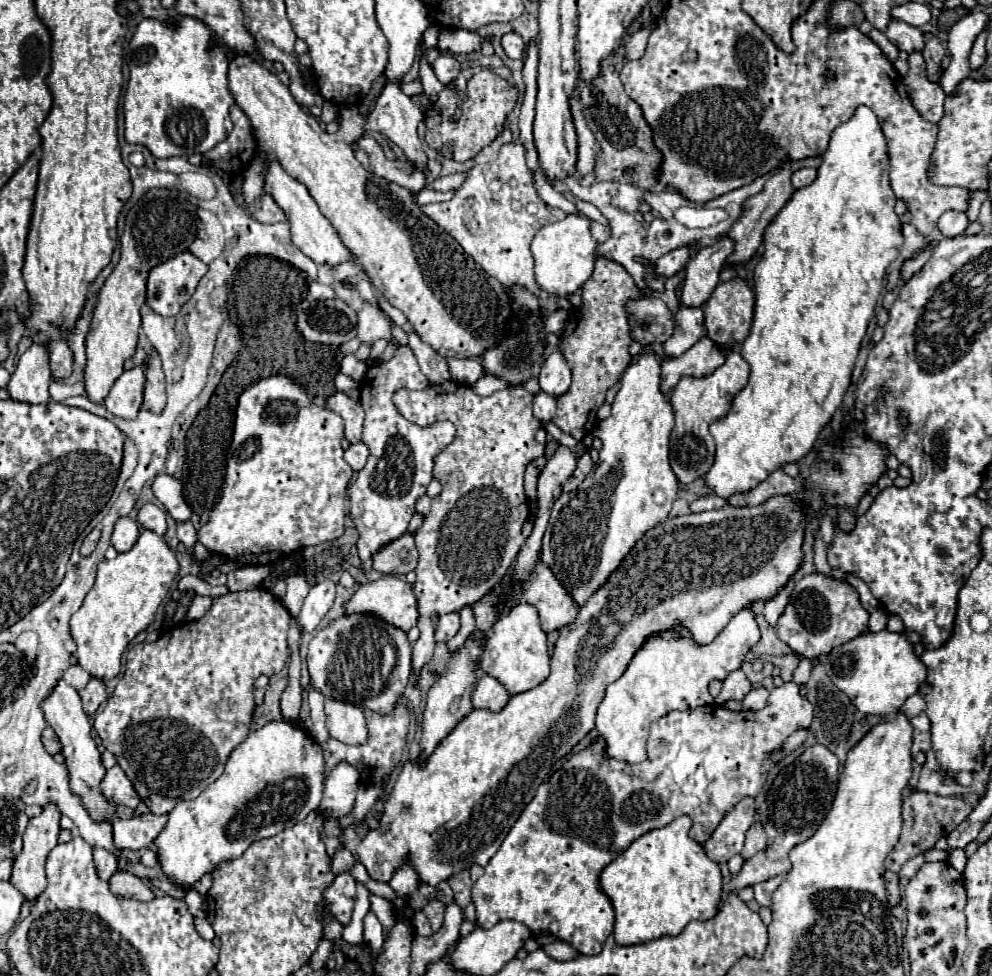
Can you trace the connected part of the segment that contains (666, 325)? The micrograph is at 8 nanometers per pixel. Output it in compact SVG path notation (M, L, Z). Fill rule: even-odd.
M639 299L629 301L627 309L631 313L631 325L633 325L633 339L641 345L653 345L653 343L665 343L673 335L675 319L669 307L657 299Z

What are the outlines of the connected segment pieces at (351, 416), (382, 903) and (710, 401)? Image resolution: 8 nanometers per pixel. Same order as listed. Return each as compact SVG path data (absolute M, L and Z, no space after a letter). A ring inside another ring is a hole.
M335 393L327 399L327 409L339 413L345 421L345 439L349 443L361 443L361 431L363 431L363 407L357 399L351 399L345 393Z
M370 894L369 900L371 903L371 910L375 913L382 925L385 939L389 939L389 931L391 931L396 920L396 912L393 908L393 904L374 894Z
M731 351L727 361L707 377L683 377L671 393L671 405L675 411L675 427L671 431L671 469L681 483L691 483L697 477L703 477L713 465L715 457L715 441L709 433L709 423L727 415L733 397L745 387L749 381L749 365L739 355L739 351Z

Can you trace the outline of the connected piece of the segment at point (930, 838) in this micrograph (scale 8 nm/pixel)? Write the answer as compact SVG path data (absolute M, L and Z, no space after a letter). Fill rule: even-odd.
M913 791L903 801L903 829L901 839L895 845L895 849L885 859L885 869L897 873L911 857L917 857L929 849L933 849L935 841L941 837L947 837L959 823L963 823L969 815L971 807L965 803L963 797L939 797L931 793L919 793Z

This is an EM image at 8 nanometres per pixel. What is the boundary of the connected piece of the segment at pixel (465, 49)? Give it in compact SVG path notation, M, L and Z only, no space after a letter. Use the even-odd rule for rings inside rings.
M443 29L439 35L439 51L471 53L471 51L479 51L483 41L485 41L483 37L465 29Z

